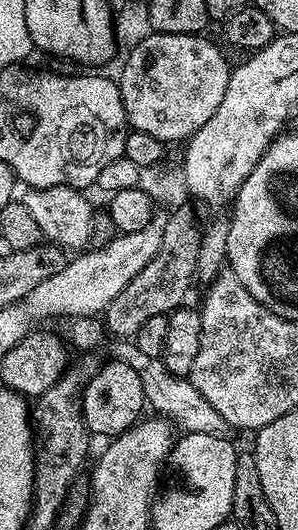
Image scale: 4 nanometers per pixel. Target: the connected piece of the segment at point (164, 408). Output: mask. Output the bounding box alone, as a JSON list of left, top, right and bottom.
[109,339,228,435]

